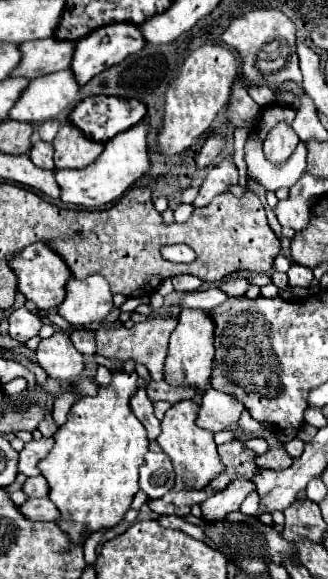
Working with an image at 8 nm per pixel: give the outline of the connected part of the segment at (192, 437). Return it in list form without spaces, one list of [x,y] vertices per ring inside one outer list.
[[[181,401],[173,405],[165,419],[161,421],[161,435],[157,437],[159,447],[171,457],[173,471],[175,471],[175,491],[181,489],[203,489],[207,487],[217,475],[225,471],[225,465],[219,461],[217,445],[213,441],[213,433],[199,429],[195,419],[199,413],[199,405],[193,401]]]

